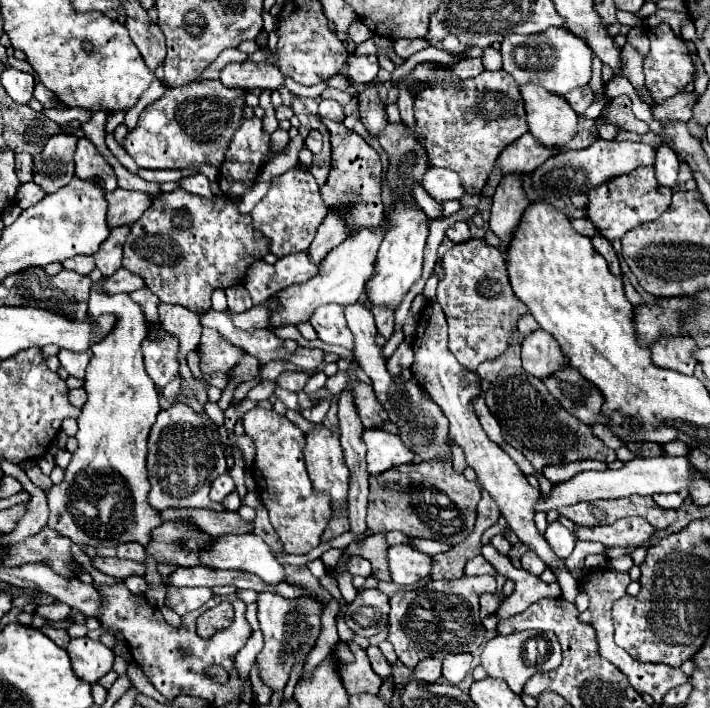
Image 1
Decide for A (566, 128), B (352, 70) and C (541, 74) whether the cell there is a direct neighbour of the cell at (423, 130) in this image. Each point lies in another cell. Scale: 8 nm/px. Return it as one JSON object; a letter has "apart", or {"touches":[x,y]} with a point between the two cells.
{"A":{"touches":[523,107]},"B":"apart","C":{"touches":[511,75]}}

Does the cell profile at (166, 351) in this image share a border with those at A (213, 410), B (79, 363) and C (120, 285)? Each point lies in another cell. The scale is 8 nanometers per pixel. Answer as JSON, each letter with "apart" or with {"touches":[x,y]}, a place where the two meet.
{"A":"apart","B":"apart","C":"apart"}

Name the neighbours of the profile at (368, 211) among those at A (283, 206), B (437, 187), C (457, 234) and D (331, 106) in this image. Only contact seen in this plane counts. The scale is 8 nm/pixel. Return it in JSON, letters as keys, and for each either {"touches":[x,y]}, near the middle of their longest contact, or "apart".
{"A":{"touches":[323,200]},"B":"apart","C":"apart","D":{"touches":[331,119]}}

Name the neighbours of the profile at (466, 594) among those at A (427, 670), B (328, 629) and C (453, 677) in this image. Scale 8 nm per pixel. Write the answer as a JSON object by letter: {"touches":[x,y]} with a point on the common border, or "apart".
{"A":{"touches":[427,658]},"B":"apart","C":{"touches":[459,653]}}

